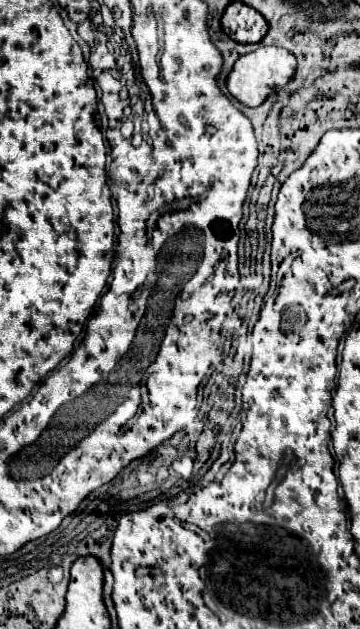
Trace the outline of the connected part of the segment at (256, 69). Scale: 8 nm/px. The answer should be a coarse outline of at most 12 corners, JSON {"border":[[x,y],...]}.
{"border":[[260,46],[234,62],[226,88],[260,106],[296,72],[296,58]]}

